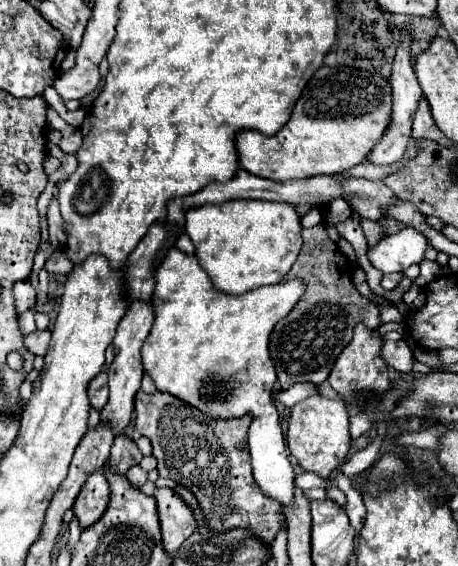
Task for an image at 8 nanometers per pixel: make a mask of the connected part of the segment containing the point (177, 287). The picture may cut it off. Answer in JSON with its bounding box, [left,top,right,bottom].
[141,246,307,508]

